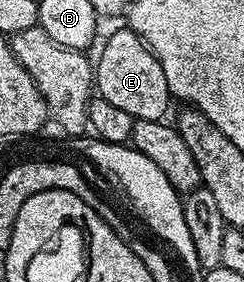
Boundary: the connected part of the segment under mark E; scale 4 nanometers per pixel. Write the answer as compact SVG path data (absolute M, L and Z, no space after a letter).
M129 27L118 29L102 45L98 53L98 61L94 65L94 83L97 96L103 97L112 107L120 107L123 111L140 119L161 121L170 109L172 98L168 79L164 79L164 67L160 67L160 59L142 38L136 36Z

